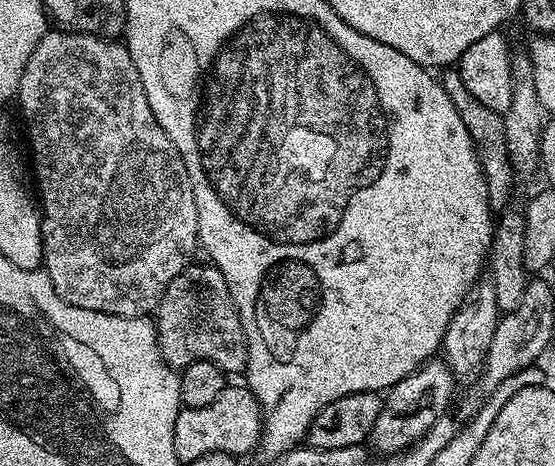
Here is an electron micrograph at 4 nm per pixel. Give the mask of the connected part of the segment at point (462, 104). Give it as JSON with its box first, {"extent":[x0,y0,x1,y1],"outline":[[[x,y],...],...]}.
{"extent":[439,68,515,210],"outline":[[[446,68],[440,74],[439,80],[443,91],[447,91],[447,99],[455,103],[455,111],[459,111],[459,119],[463,119],[463,127],[467,127],[467,135],[471,135],[473,140],[473,147],[477,151],[477,162],[481,164],[483,179],[487,183],[490,210],[508,210],[509,200],[513,197],[515,174],[511,167],[511,159],[507,155],[507,139],[502,114],[491,111],[491,107],[483,107],[483,103],[479,103],[479,99],[475,99],[475,95],[467,91],[467,86],[463,84],[463,79],[458,75],[456,68]]]}

